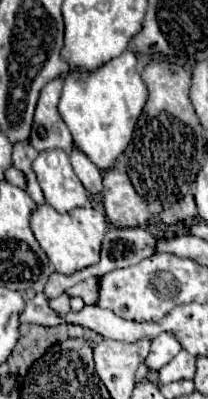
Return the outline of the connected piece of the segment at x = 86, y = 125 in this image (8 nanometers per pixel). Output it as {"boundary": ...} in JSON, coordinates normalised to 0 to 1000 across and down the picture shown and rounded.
{"boundary":[[[596,128],[423,188],[356,183],[317,193],[279,278],[346,333],[356,363],[481,429],[510,429],[615,368],[654,298],[673,293],[702,248],[712,223],[654,178],[654,138]]]}

